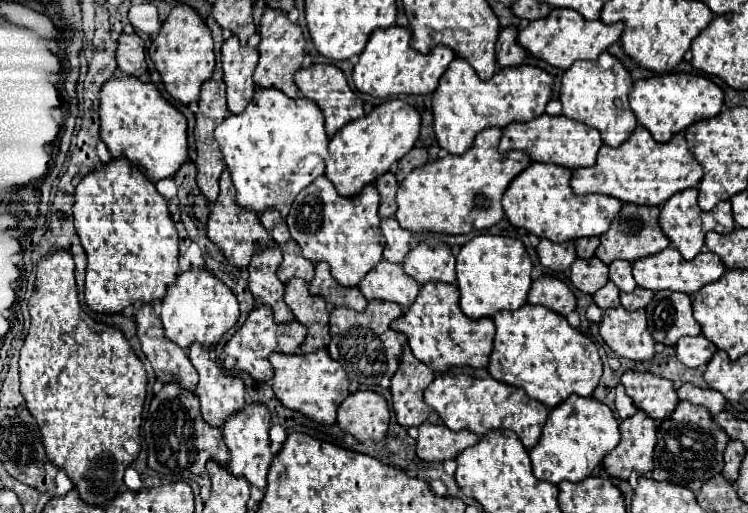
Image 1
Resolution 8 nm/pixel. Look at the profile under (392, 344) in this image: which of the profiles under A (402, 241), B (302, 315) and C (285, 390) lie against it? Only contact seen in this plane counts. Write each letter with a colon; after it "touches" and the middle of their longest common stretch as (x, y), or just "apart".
A: apart
B: touches (328, 329)
C: touches (339, 364)

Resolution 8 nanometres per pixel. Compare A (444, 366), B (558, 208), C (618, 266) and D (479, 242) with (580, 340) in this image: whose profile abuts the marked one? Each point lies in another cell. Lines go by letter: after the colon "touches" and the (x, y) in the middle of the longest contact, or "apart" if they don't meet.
A: touches (492, 341)
B: apart
C: apart
D: touches (508, 311)

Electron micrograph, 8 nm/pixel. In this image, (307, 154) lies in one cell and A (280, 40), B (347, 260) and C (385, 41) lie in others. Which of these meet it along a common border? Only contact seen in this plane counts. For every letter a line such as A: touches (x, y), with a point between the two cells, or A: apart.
A: touches (280, 91)
B: touches (300, 192)
C: apart

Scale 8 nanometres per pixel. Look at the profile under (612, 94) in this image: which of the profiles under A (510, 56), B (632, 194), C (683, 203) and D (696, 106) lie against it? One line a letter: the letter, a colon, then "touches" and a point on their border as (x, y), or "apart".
A: apart
B: touches (623, 143)
C: apart
D: touches (629, 107)

